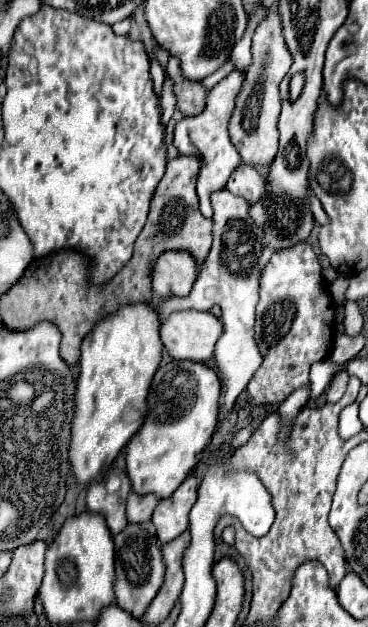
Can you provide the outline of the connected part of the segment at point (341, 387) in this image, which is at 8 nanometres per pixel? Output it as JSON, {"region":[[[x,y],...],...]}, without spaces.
{"region":[[[343,369],[335,375],[335,379],[331,381],[329,385],[329,391],[327,391],[327,401],[329,403],[335,403],[339,397],[343,397],[345,389],[347,389],[347,383],[349,383],[349,373]]]}

